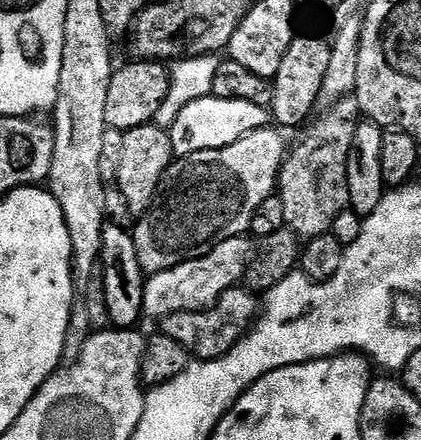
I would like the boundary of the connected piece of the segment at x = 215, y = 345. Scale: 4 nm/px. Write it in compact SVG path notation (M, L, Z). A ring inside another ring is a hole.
M236 285L228 289L214 305L207 307L204 311L173 313L162 320L161 331L162 334L173 337L173 341L185 345L196 360L216 359L229 353L233 345L243 340L244 335L251 330L260 314L261 303L256 292L248 291L246 286Z

